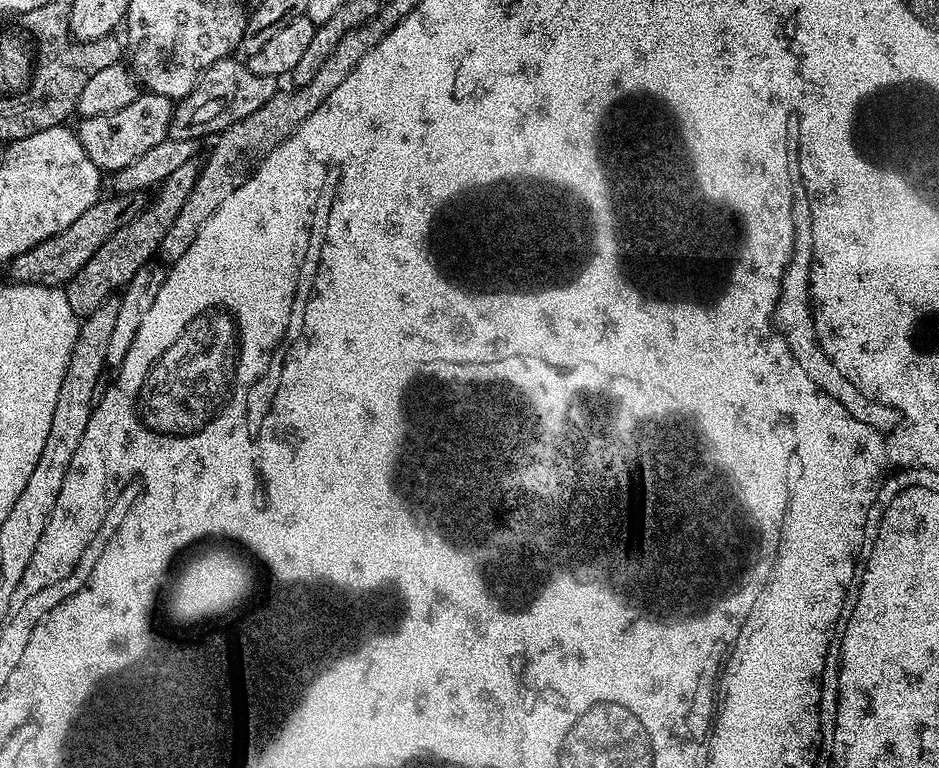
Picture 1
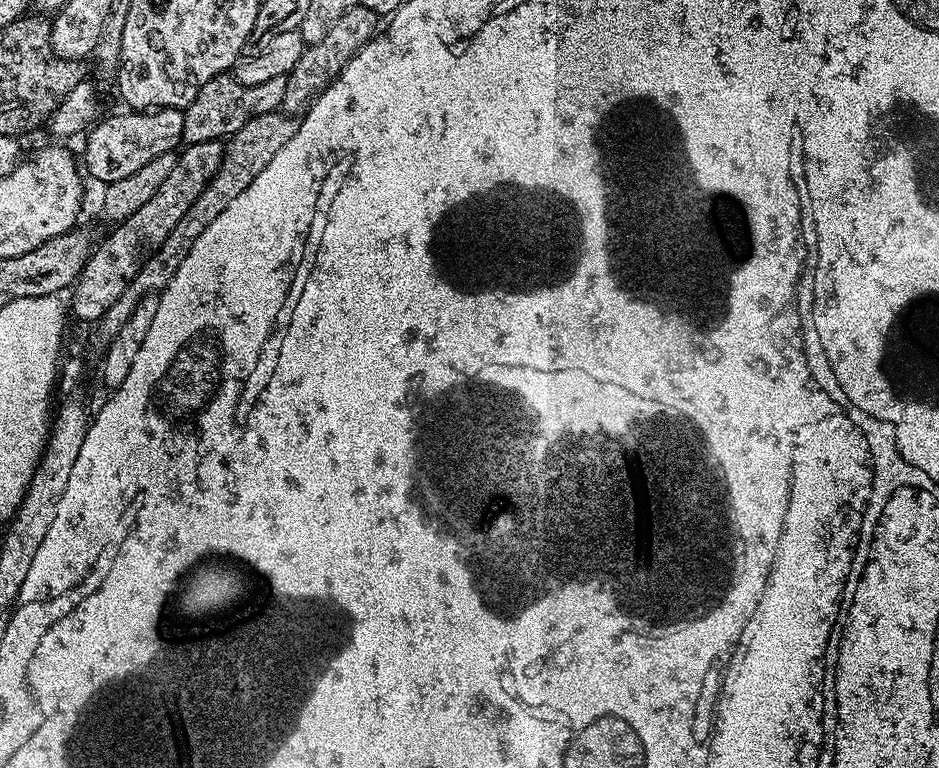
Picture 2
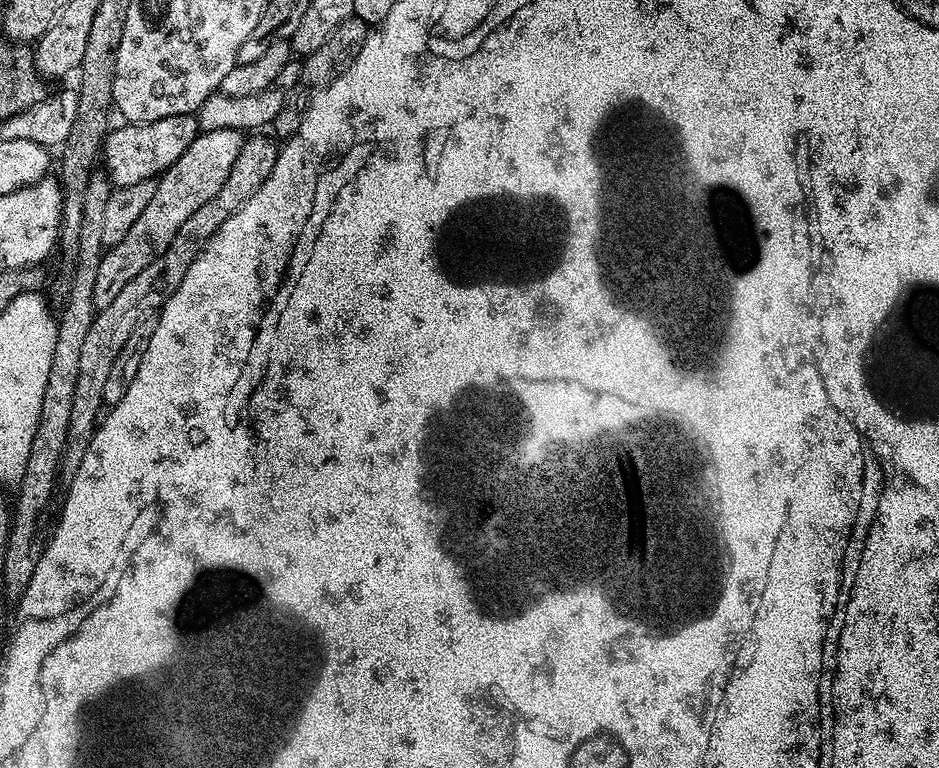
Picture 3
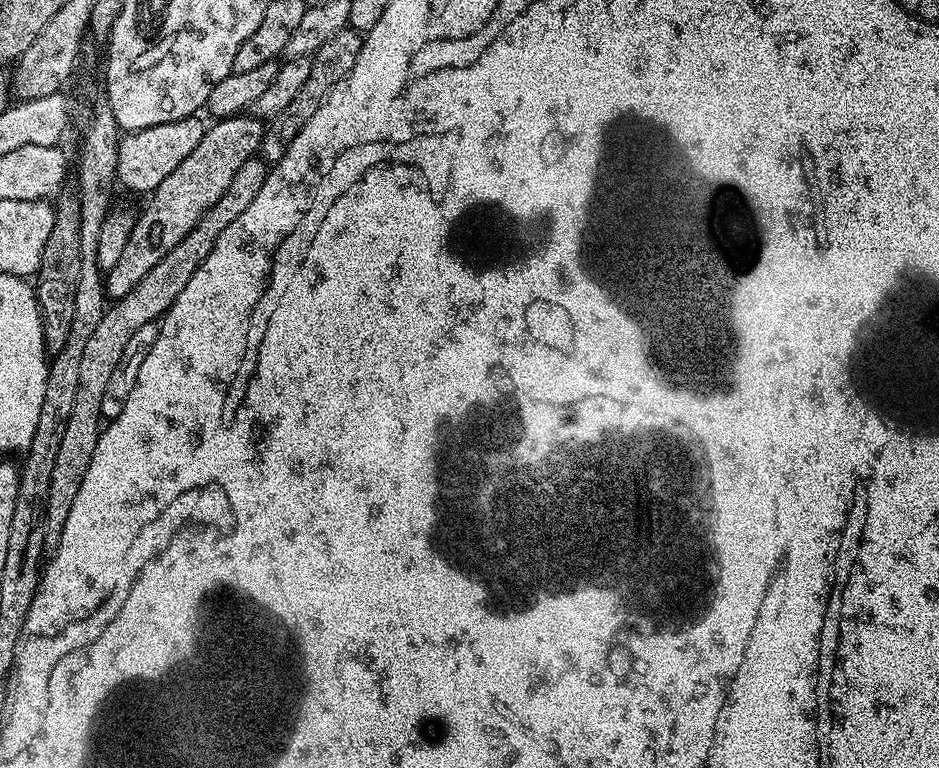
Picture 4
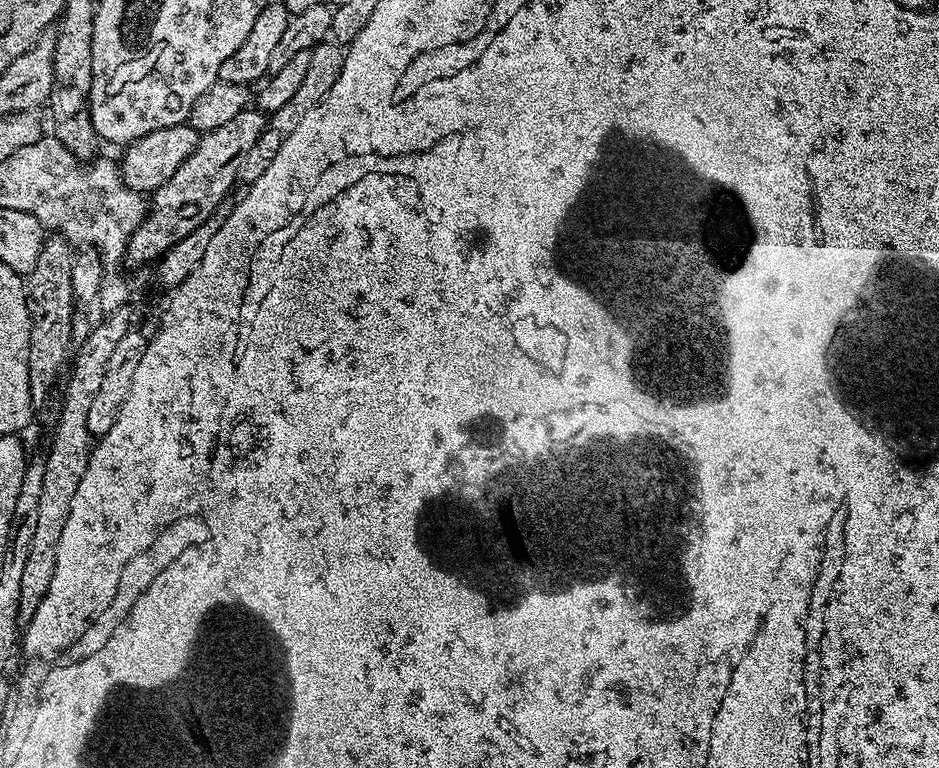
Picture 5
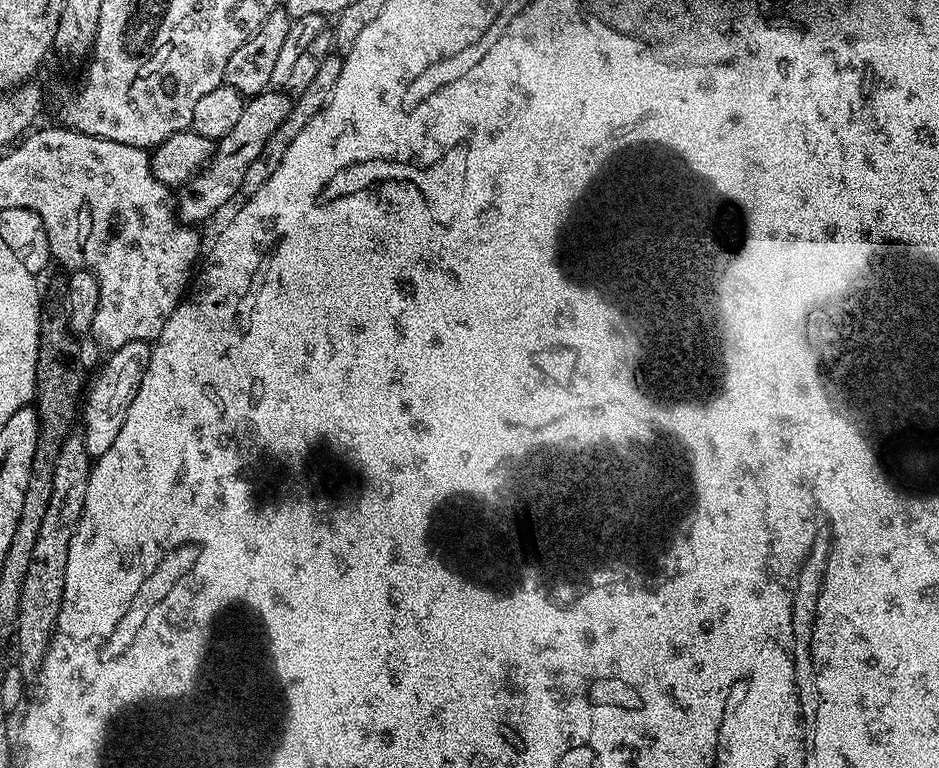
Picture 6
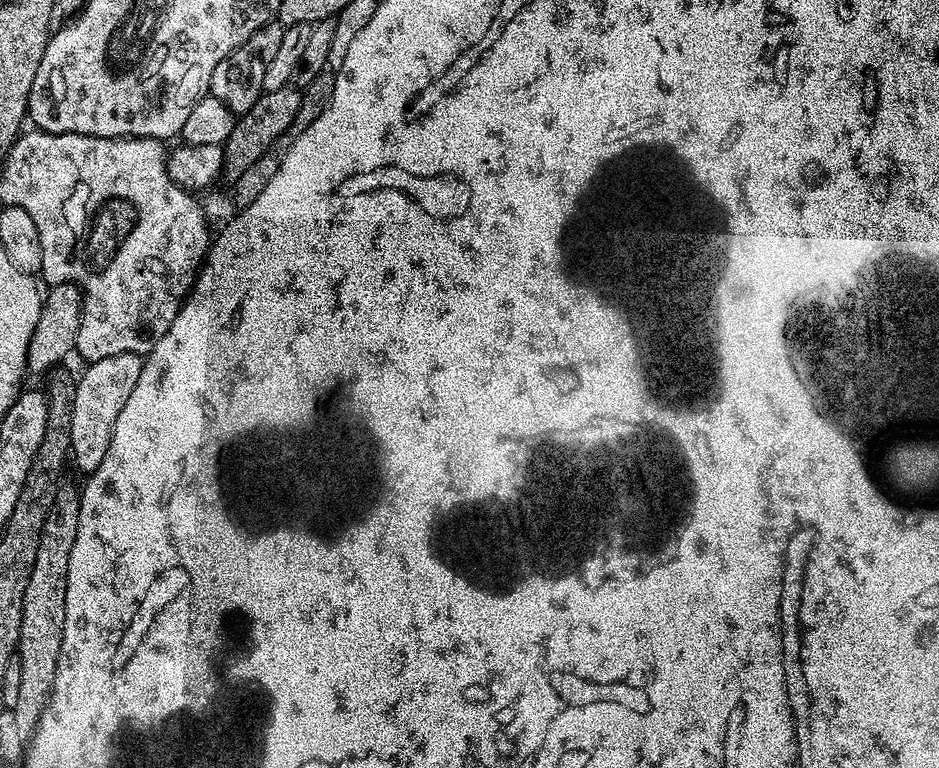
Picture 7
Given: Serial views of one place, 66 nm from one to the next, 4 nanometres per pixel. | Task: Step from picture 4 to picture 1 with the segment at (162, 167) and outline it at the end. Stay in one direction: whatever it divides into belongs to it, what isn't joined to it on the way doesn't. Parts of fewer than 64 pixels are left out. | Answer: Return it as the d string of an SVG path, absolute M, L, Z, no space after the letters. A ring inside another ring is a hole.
M144 90L134 98L134 102L130 102L130 106L122 106L122 110L112 112L108 116L83 117L79 121L80 128L75 129L75 134L82 142L86 154L90 154L90 162L94 162L105 173L115 174L120 168L130 166L144 151L169 139L173 111L174 101L170 98Z

